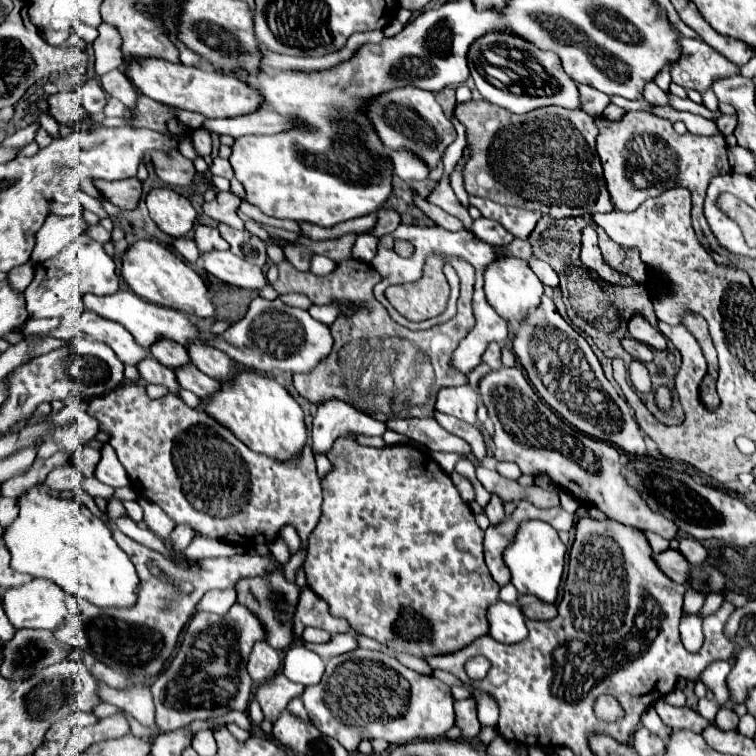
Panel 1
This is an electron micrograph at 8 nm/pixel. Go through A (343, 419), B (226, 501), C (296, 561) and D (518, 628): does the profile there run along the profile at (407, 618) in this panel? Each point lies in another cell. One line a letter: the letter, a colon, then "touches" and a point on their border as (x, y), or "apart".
A: touches (336, 440)
B: touches (321, 510)
C: touches (306, 555)
D: touches (487, 614)

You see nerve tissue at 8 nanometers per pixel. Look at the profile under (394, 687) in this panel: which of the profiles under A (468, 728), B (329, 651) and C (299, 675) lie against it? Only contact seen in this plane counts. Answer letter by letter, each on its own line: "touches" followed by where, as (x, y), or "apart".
A: touches (454, 712)
B: touches (340, 654)
C: touches (320, 678)

